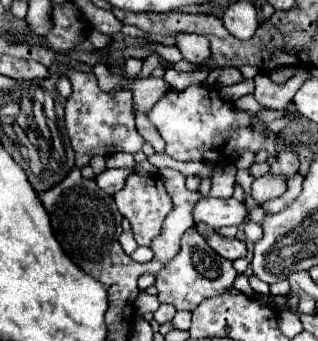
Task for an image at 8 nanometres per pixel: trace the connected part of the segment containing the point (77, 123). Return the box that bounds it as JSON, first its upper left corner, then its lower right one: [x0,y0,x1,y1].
[64,71,142,169]

